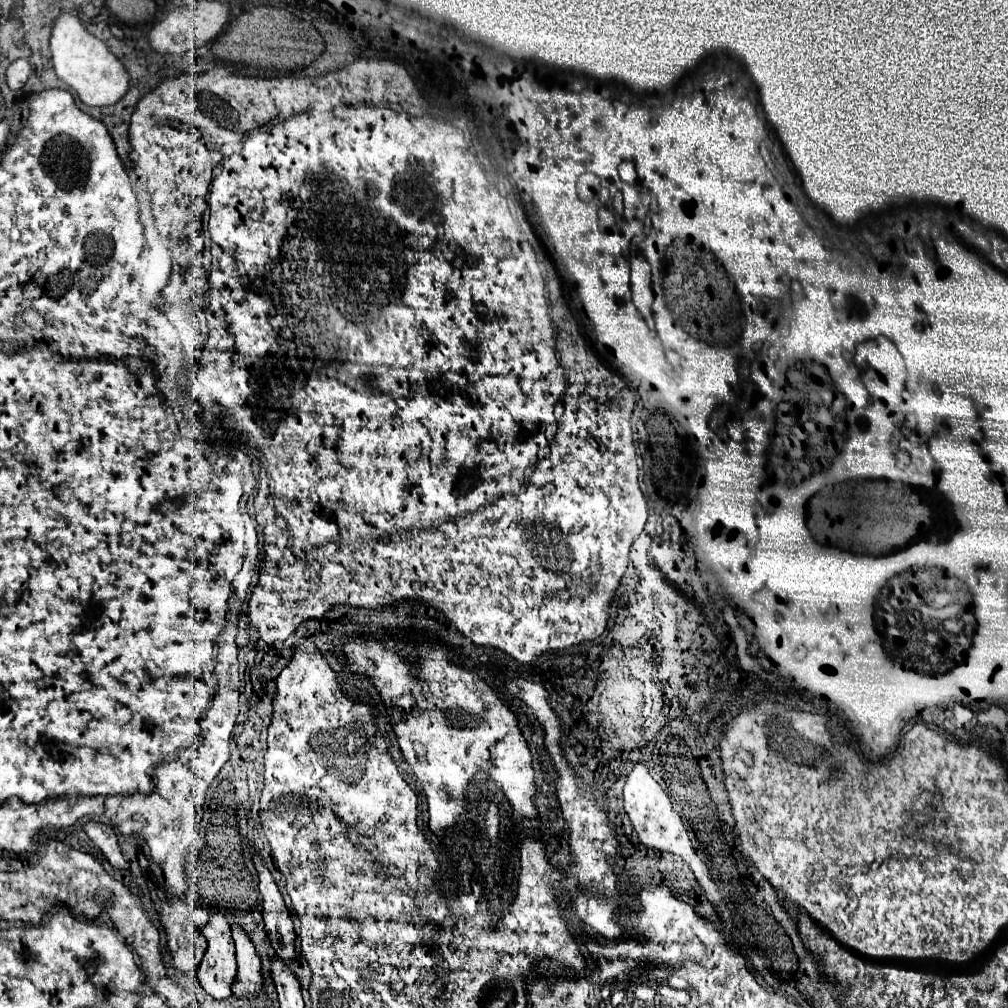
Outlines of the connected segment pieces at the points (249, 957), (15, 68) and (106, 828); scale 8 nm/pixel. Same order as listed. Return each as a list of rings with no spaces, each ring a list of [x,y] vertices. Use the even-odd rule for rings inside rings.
[[[231,923],[231,933],[235,941],[235,959],[237,959],[237,975],[231,985],[235,997],[257,997],[263,977],[261,977],[261,959],[241,925]]]
[[[17,59],[9,65],[7,69],[7,85],[11,89],[21,89],[27,79],[29,79],[29,73],[31,73],[31,65],[27,59]]]
[[[87,821],[85,823],[85,833],[103,851],[103,855],[107,857],[107,861],[113,867],[119,867],[119,869],[129,867],[129,863],[121,855],[121,849],[119,849],[119,843],[117,843],[117,837],[115,837],[115,831],[113,831],[111,825],[97,823],[97,821]]]

